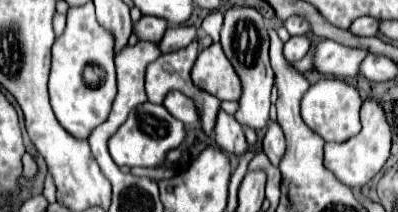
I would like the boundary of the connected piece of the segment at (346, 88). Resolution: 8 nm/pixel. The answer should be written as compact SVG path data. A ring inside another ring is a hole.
M321 78L303 96L301 116L303 116L305 124L315 134L319 134L325 142L343 142L361 130L359 108L361 108L361 96L353 86L349 86L347 82L337 80L337 78Z

